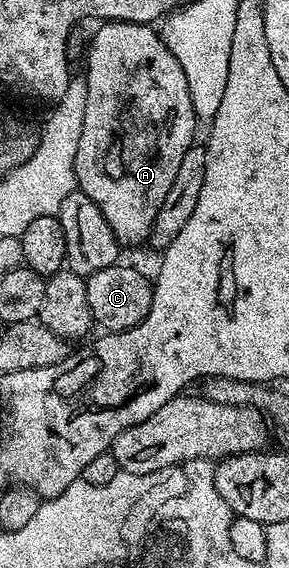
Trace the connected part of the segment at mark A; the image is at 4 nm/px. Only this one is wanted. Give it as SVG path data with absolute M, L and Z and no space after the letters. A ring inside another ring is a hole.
M106 22L103 24L106 25L95 34L94 41L90 44L90 57L86 60L84 130L80 134L80 146L74 152L72 167L74 167L74 176L78 179L77 191L84 193L88 198L92 198L92 202L96 202L100 206L104 218L112 226L112 232L119 245L142 243L145 245L149 241L150 232L154 228L156 216L160 214L160 210L168 198L168 190L172 190L172 182L176 182L176 170L180 170L180 161L183 160L184 154L195 143L194 122L196 123L196 115L189 88L188 72L183 61L174 56L163 37L157 31L156 33L153 32L155 29L151 25L127 24L125 22Z

